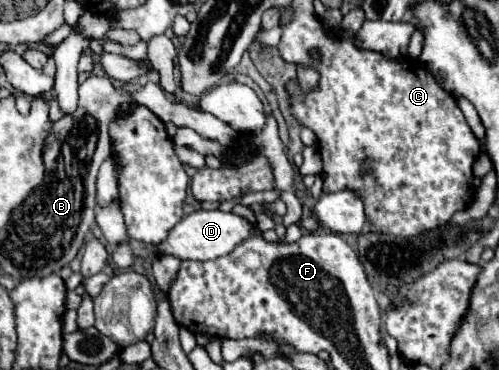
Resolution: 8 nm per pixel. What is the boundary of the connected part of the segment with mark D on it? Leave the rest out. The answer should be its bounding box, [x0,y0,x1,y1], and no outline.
[157,209,257,261]

